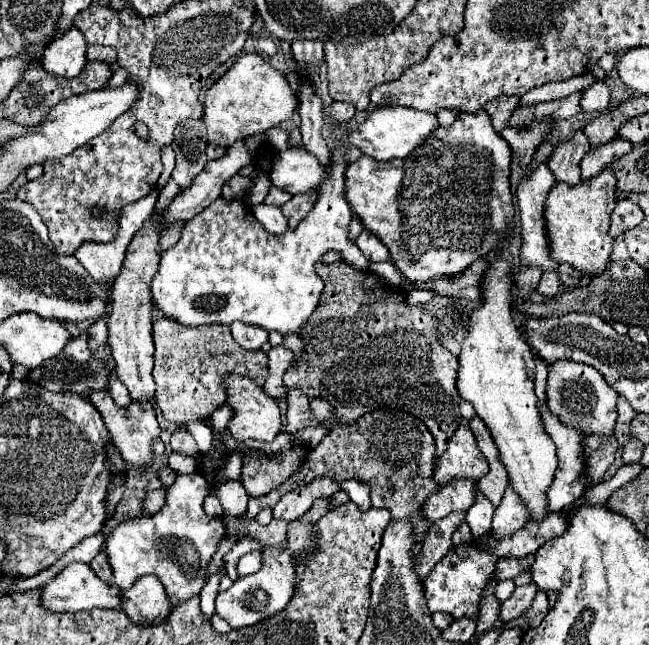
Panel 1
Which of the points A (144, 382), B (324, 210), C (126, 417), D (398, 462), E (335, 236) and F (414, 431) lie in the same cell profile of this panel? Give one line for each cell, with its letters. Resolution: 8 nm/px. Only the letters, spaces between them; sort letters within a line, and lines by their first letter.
A
B E
C
D F

